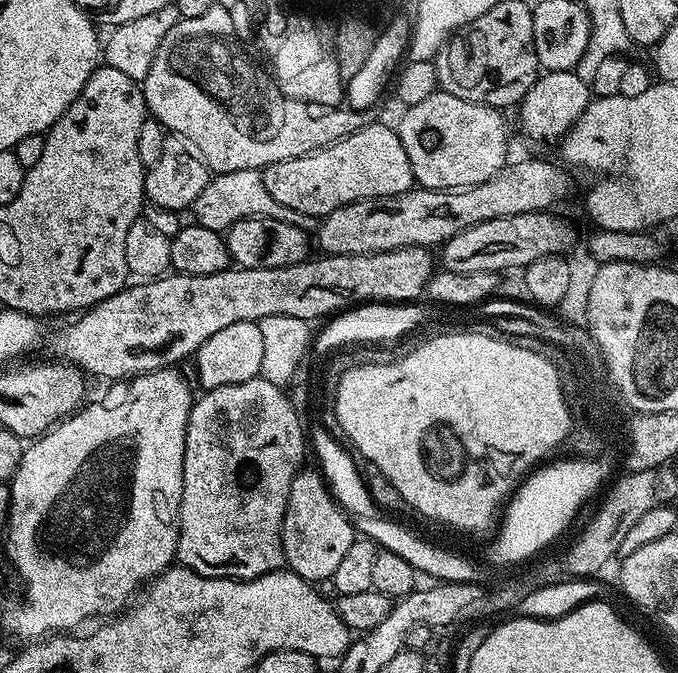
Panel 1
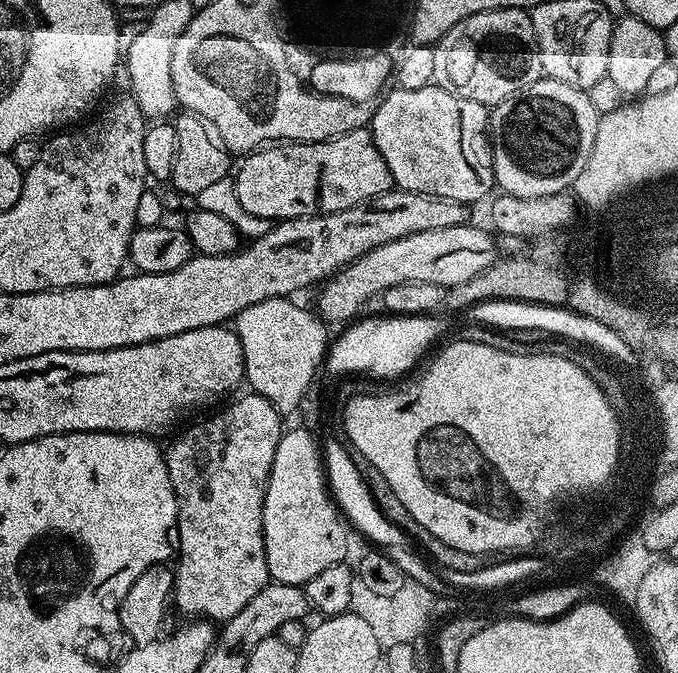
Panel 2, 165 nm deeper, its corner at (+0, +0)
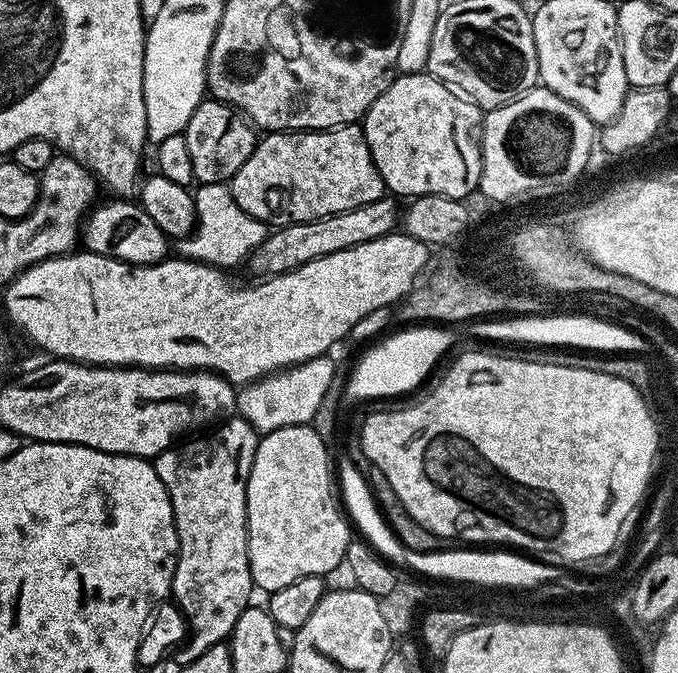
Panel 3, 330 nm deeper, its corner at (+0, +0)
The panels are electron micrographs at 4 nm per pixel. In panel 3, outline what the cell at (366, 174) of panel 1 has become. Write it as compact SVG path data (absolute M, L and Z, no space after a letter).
M359 123L323 130L267 133L257 139L256 149L242 162L242 170L232 176L230 187L234 202L246 214L269 226L310 222L366 206L386 196L382 174L374 166Z

